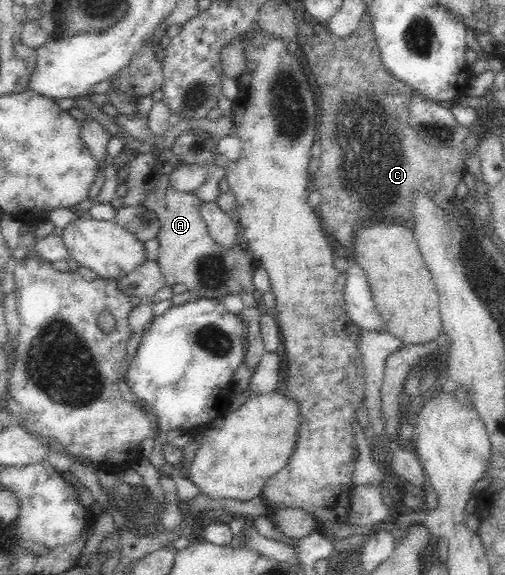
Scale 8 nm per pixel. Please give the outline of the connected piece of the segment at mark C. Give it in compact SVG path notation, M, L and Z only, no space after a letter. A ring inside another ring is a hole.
M313 24L315 24L315 26L313 26L313 36L305 42L303 50L299 52L303 58L303 64L310 74L313 86L315 87L315 102L318 110L316 118L318 128L317 140L320 143L321 154L319 156L319 169L312 177L312 183L315 185L315 188L318 188L319 193L321 193L322 199L316 211L323 232L333 236L333 238L344 247L349 247L351 249L353 246L353 238L355 238L355 231L353 231L353 228L355 228L359 222L365 220L368 222L377 222L377 220L379 220L379 222L381 222L381 220L383 220L383 222L397 222L398 220L396 219L399 219L399 222L409 223L411 220L411 208L413 208L413 200L415 200L417 191L427 191L438 206L442 208L452 208L453 202L451 202L451 199L455 194L456 185L460 181L460 178L464 176L464 172L460 169L461 165L464 164L462 158L463 149L461 147L434 147L421 140L419 135L412 129L408 122L407 108L410 103L410 98L413 96L413 88L405 83L405 81L395 78L382 63L379 49L375 44L375 35L373 35L372 25L361 24L350 37L345 37L335 42L335 36L331 34L331 29L329 29L327 24Z

